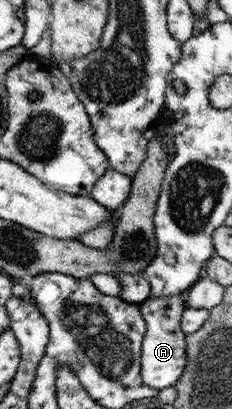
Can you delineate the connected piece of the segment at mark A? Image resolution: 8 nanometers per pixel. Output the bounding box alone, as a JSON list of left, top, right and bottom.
[139,293,186,390]

